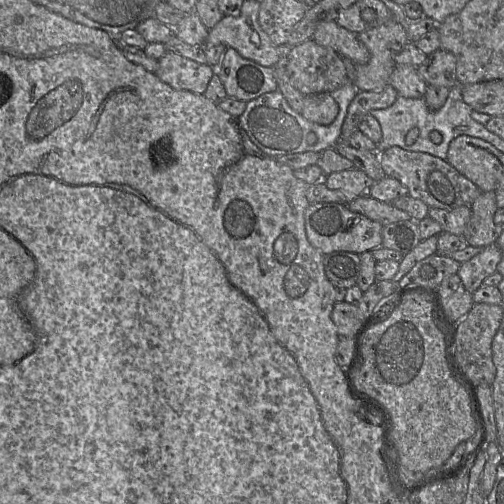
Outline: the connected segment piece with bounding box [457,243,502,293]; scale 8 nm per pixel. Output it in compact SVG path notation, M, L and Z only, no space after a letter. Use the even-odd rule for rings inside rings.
M497 243L488 245L472 259L460 263L457 274L465 288L470 293L474 293L482 286L486 277L497 271L497 265L501 259L502 252Z

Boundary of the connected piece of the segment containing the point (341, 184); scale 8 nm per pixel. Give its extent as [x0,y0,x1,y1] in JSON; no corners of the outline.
[322,168,374,201]

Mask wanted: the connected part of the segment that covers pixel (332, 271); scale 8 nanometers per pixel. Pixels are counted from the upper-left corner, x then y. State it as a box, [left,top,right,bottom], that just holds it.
[324,252,361,289]

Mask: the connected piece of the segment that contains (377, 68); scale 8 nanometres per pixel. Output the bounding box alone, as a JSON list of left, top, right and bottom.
[353,19,410,92]

